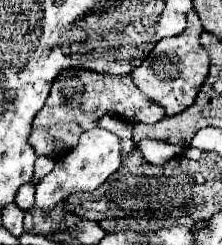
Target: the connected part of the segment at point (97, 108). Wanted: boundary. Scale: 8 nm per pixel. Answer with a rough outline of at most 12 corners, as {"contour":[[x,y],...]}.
{"contour":[[63,71],[29,145],[55,161],[103,115],[157,123],[131,77]]}

